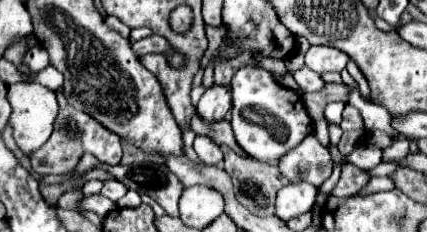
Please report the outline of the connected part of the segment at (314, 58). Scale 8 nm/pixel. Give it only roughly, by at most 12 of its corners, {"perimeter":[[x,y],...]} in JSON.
{"perimeter":[[310,46],[306,66],[318,74],[342,72],[348,56],[330,46]]}

